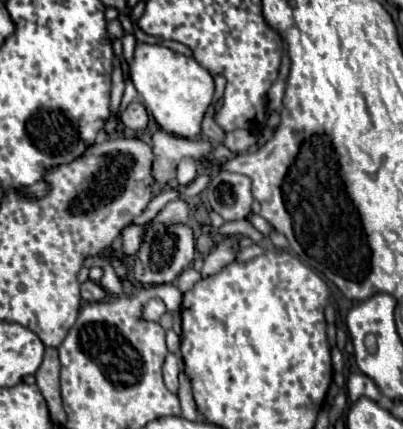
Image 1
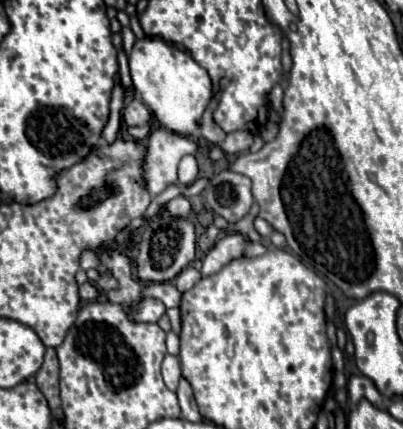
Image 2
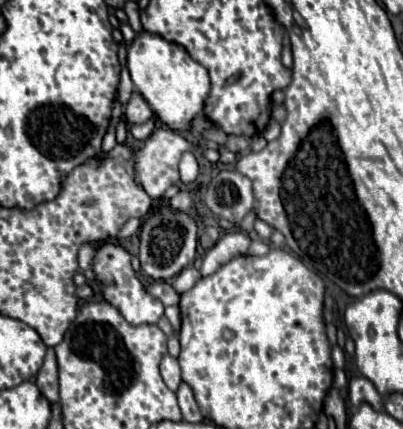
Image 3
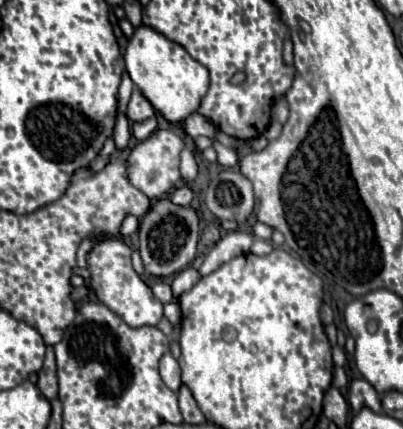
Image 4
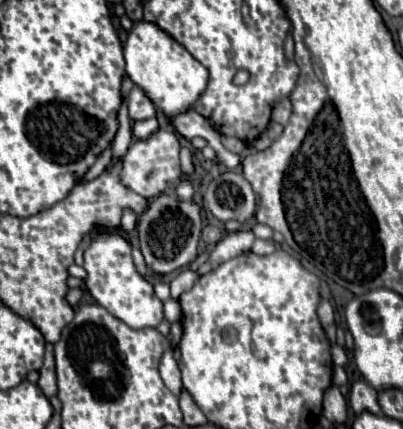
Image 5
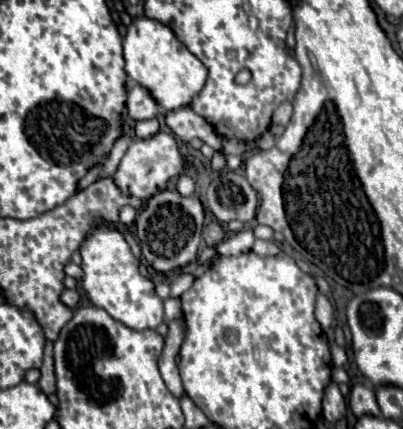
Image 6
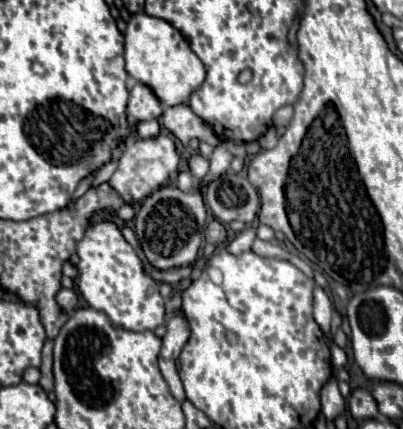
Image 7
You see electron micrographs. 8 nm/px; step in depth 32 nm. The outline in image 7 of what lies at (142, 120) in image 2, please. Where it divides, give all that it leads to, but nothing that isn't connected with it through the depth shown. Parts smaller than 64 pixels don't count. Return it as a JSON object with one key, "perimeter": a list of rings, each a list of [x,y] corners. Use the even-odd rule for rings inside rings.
{"perimeter":[[[134,84],[130,88],[130,98],[128,98],[128,116],[134,118],[136,122],[142,120],[154,120],[158,116],[162,116],[162,104],[160,100],[154,96],[154,92],[144,86],[144,84]]]}

